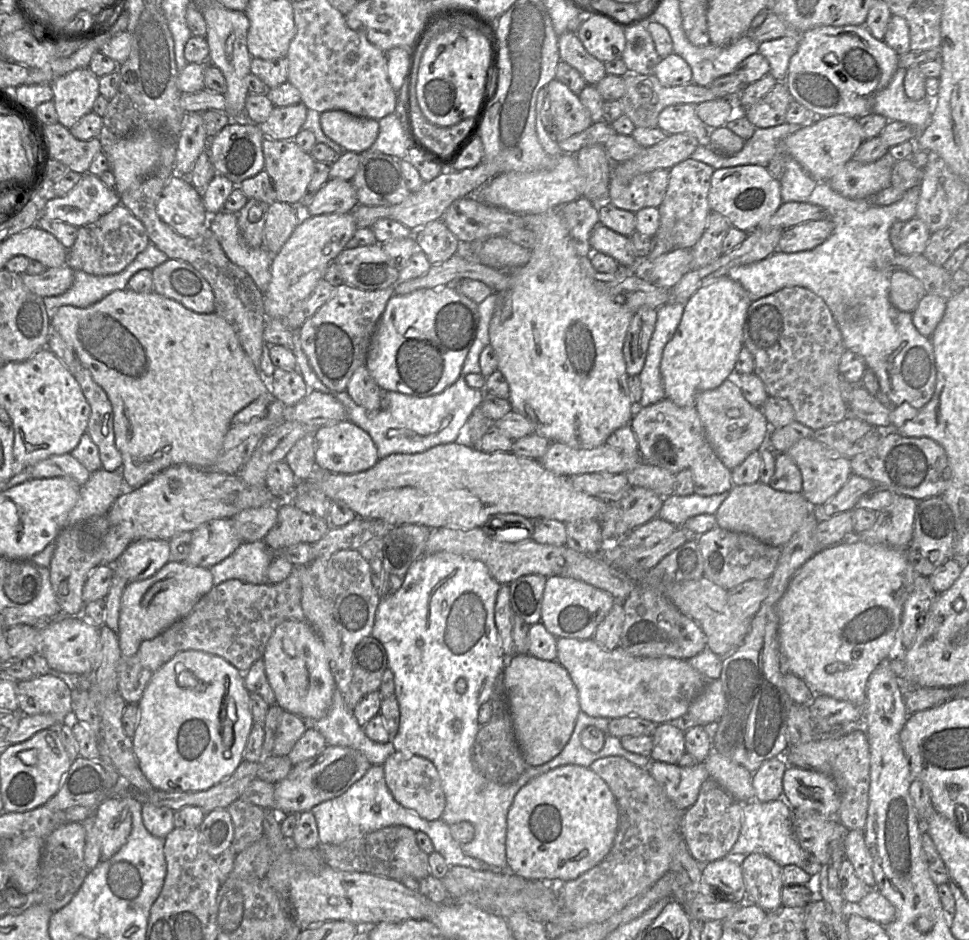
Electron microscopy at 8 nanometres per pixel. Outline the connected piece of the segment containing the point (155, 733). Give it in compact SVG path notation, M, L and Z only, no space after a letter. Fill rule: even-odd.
M187 650L161 666L149 680L138 703L138 723L132 737L140 769L153 788L165 792L200 792L234 773L244 760L243 753L254 725L249 696L244 674L220 656ZM184 671L191 672L202 682L201 690L179 684L179 676Z

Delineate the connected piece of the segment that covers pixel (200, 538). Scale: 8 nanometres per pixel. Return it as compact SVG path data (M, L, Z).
M233 518L208 521L192 531L190 552L185 562L210 568L232 554L242 542Z

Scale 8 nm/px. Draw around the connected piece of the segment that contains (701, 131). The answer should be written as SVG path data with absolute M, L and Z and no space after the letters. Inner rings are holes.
M695 104L670 105L660 112L657 127L667 135L687 133L699 142L706 142L711 129L698 117L695 108Z

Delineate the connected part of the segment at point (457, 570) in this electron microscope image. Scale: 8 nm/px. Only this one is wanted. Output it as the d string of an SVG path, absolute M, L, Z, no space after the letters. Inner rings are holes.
M450 552L424 554L418 558L409 567L400 589L390 596L381 597L371 633L371 636L384 646L388 668L394 675L395 697L400 709L400 725L397 734L385 744L370 740L337 688L327 714L319 720L307 722L307 727L312 726L319 731L327 745L349 747L360 751L371 765L383 765L385 760L396 751L418 755L431 761L438 771L446 798L441 820L449 826L467 821L474 827L474 838L469 843L461 845L462 852L486 864L507 868L505 843L508 811L517 792L529 781L551 769L567 764L590 767L595 760L607 756L621 756L638 767L646 769L649 768L652 760L650 756L627 751L623 748L620 738L607 734L609 719L591 717L580 711L571 737L563 750L543 765L527 767L514 783L496 784L485 779L474 769L471 750L481 727L478 721L479 708L484 702L490 701L508 660L495 622L496 598L501 586L502 584L490 575L487 566L481 561ZM456 721L462 724L459 732L453 729ZM588 726L595 726L607 734L603 748L597 753L590 752L581 743L581 732Z

